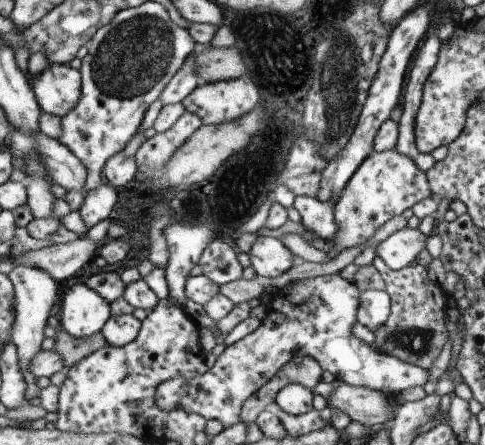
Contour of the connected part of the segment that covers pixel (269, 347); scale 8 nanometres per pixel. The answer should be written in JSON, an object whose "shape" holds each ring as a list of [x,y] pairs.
{"shape":[[[322,275],[310,279],[295,281],[289,289],[283,290],[275,296],[275,300],[267,305],[267,316],[261,326],[248,337],[238,340],[217,357],[215,364],[204,374],[192,379],[175,377],[165,381],[158,389],[156,403],[159,408],[173,410],[179,407],[190,413],[202,414],[207,420],[218,420],[223,428],[229,428],[238,422],[243,422],[241,411],[243,405],[258,390],[267,385],[283,366],[289,365],[297,352],[316,358],[321,366],[333,373],[341,380],[354,387],[367,387],[376,391],[385,391],[389,395],[397,395],[413,386],[425,386],[431,380],[429,369],[408,363],[395,356],[389,356],[373,350],[355,334],[353,324],[358,322],[358,308],[360,305],[361,290],[355,281],[349,282],[343,276]]]}

